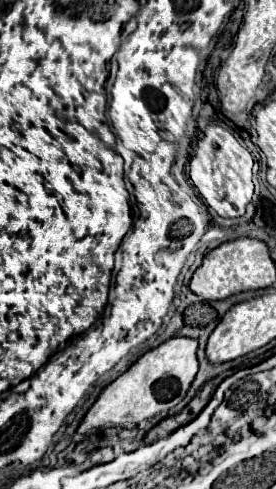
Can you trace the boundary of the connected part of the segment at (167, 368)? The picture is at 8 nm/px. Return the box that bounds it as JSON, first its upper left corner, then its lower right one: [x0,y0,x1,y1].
[77,337,199,433]

